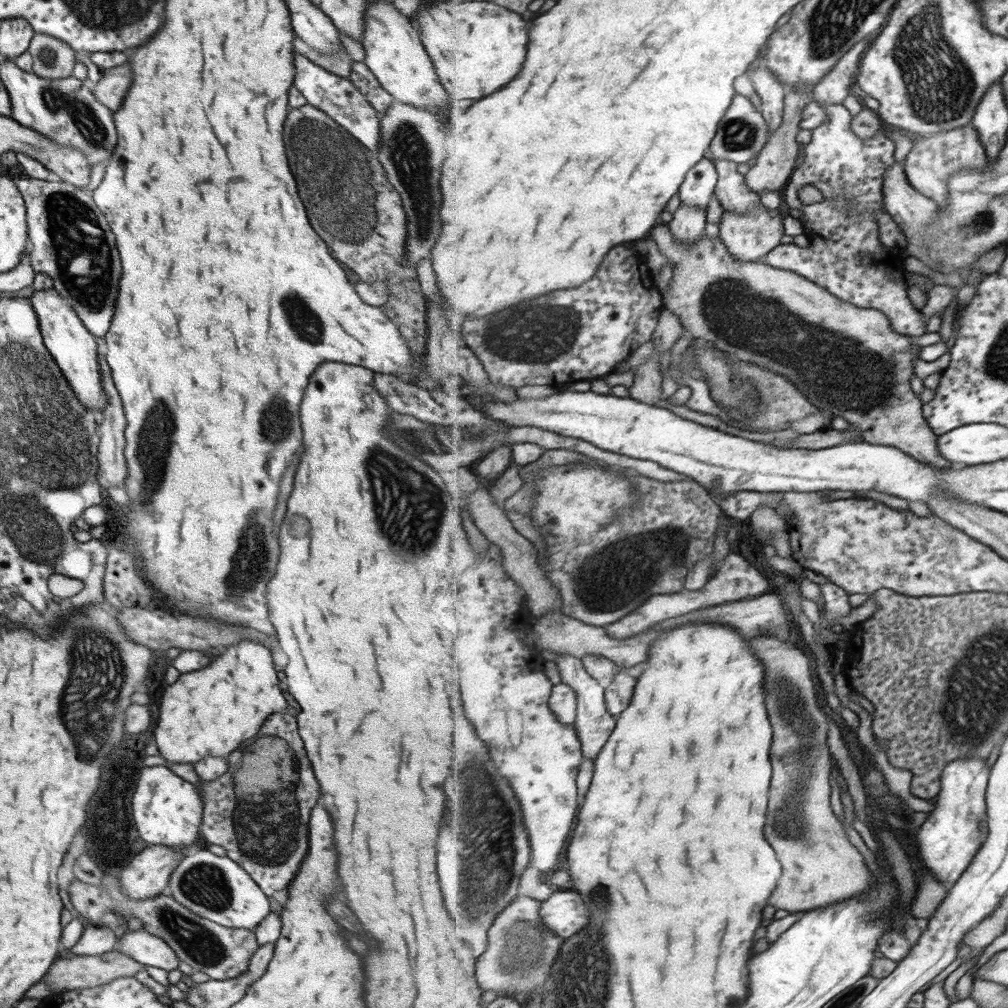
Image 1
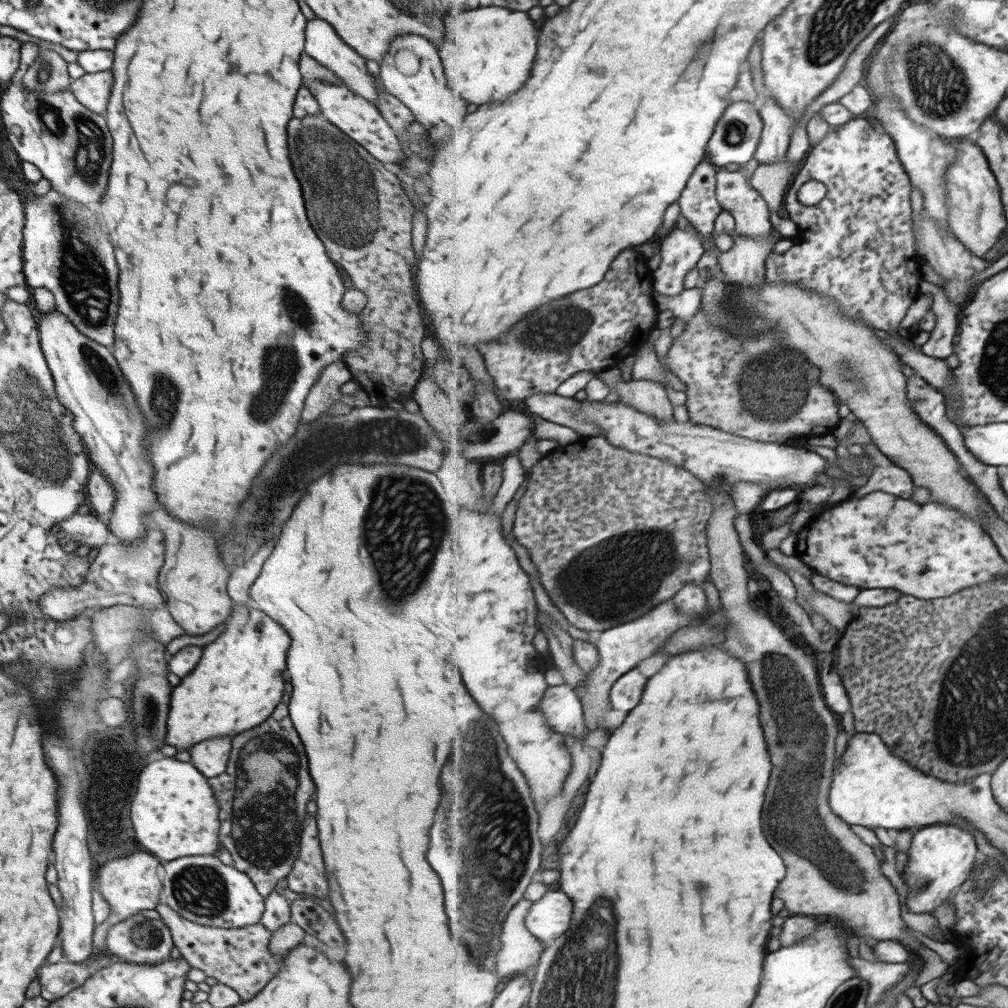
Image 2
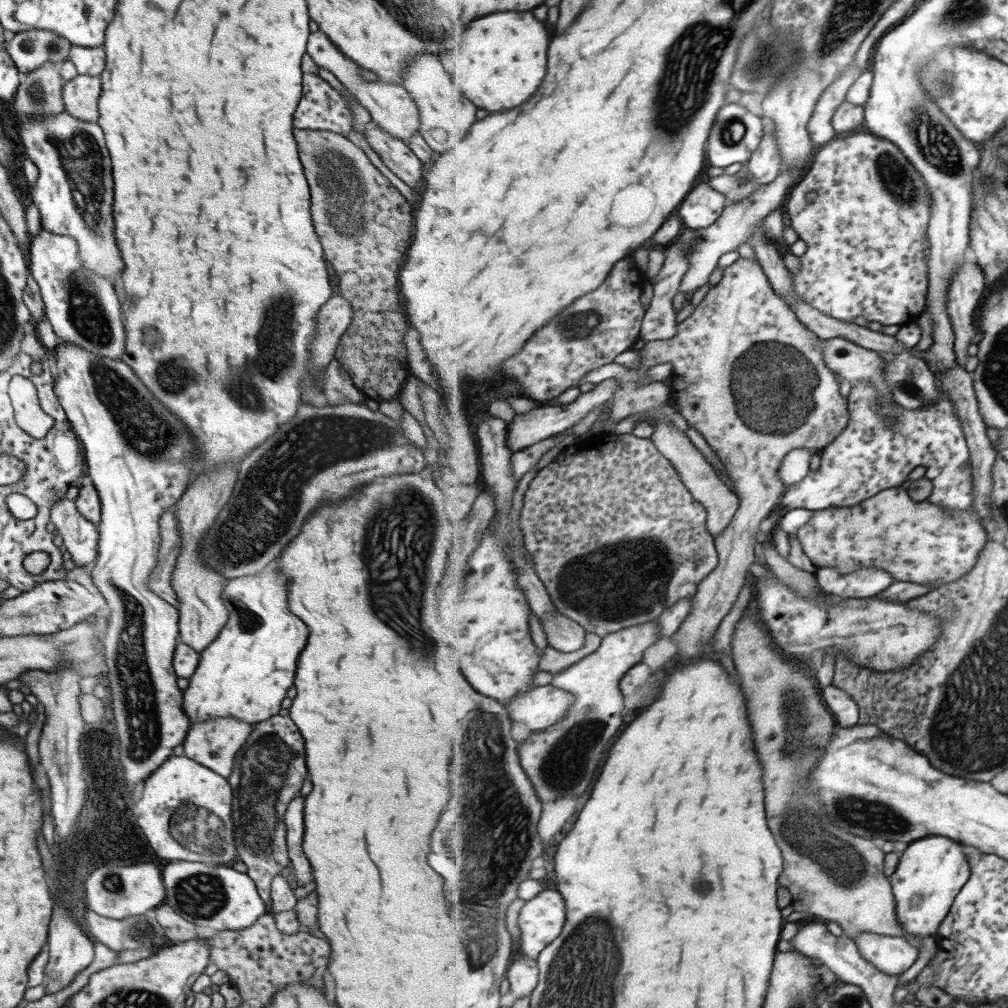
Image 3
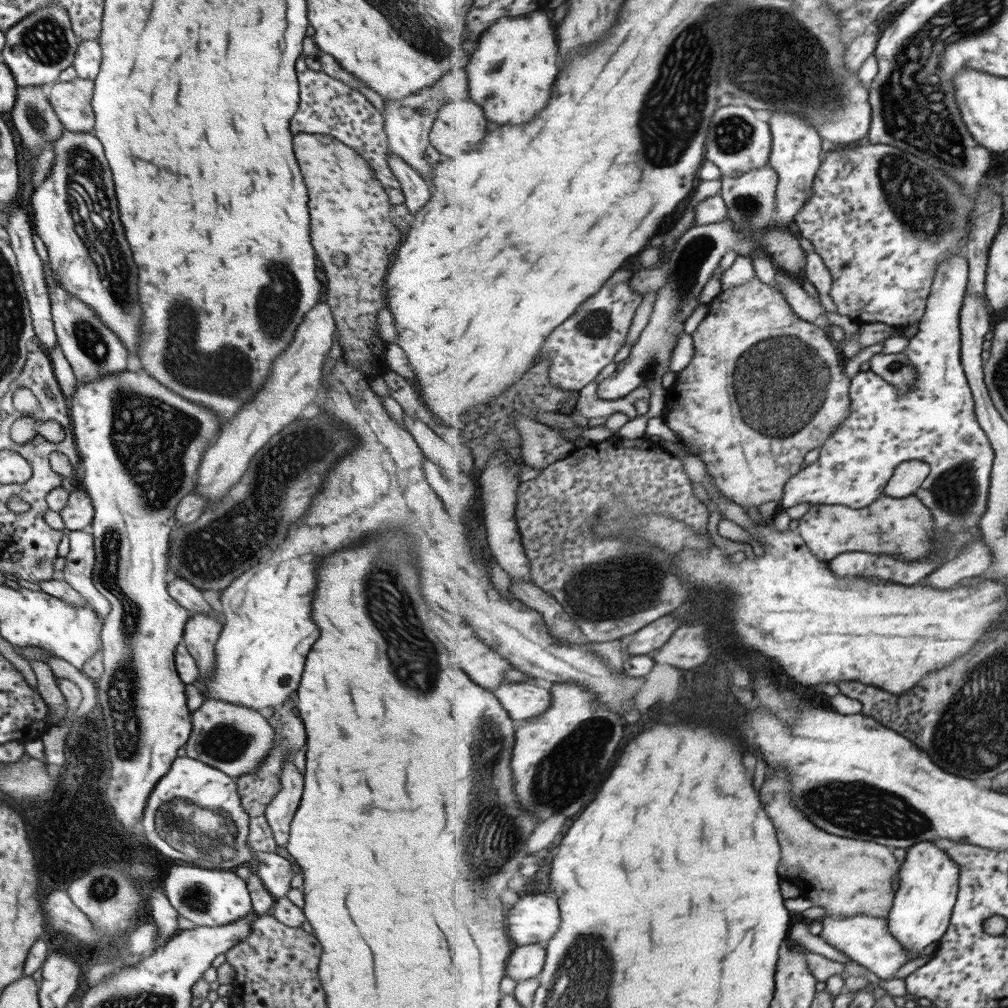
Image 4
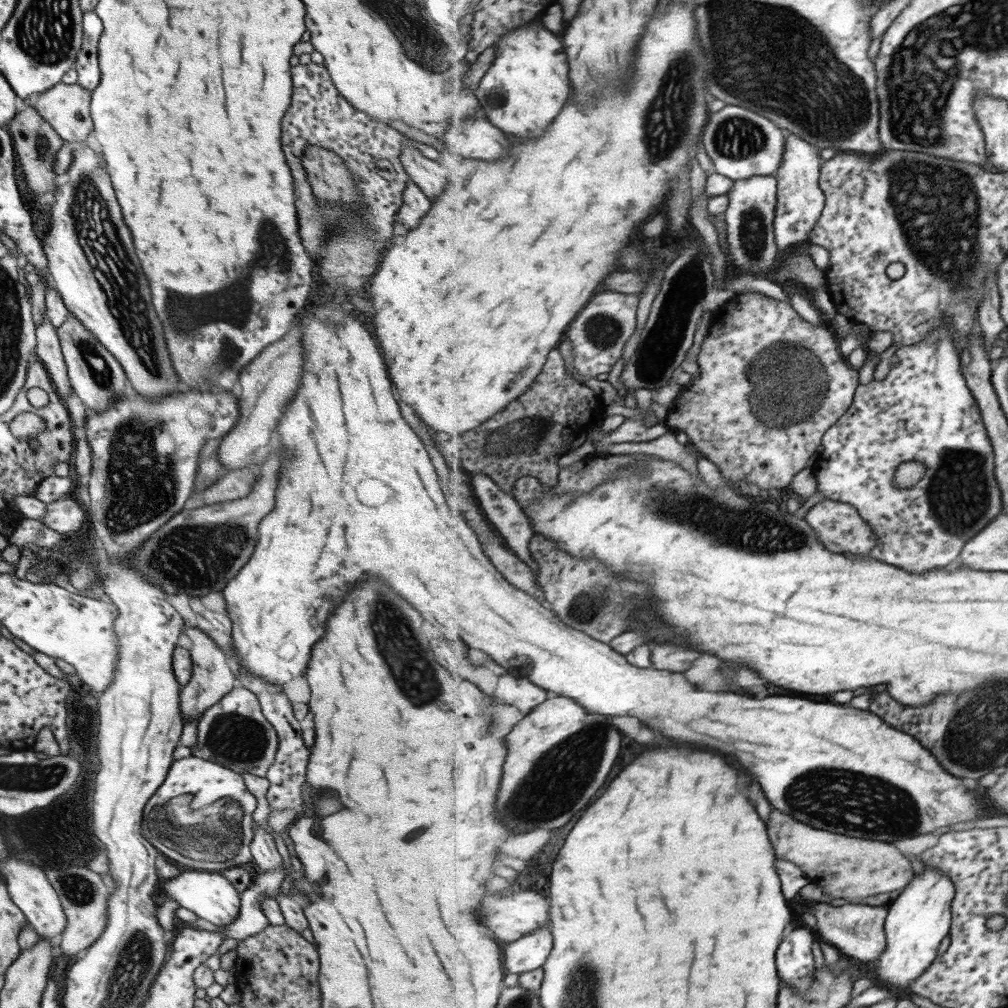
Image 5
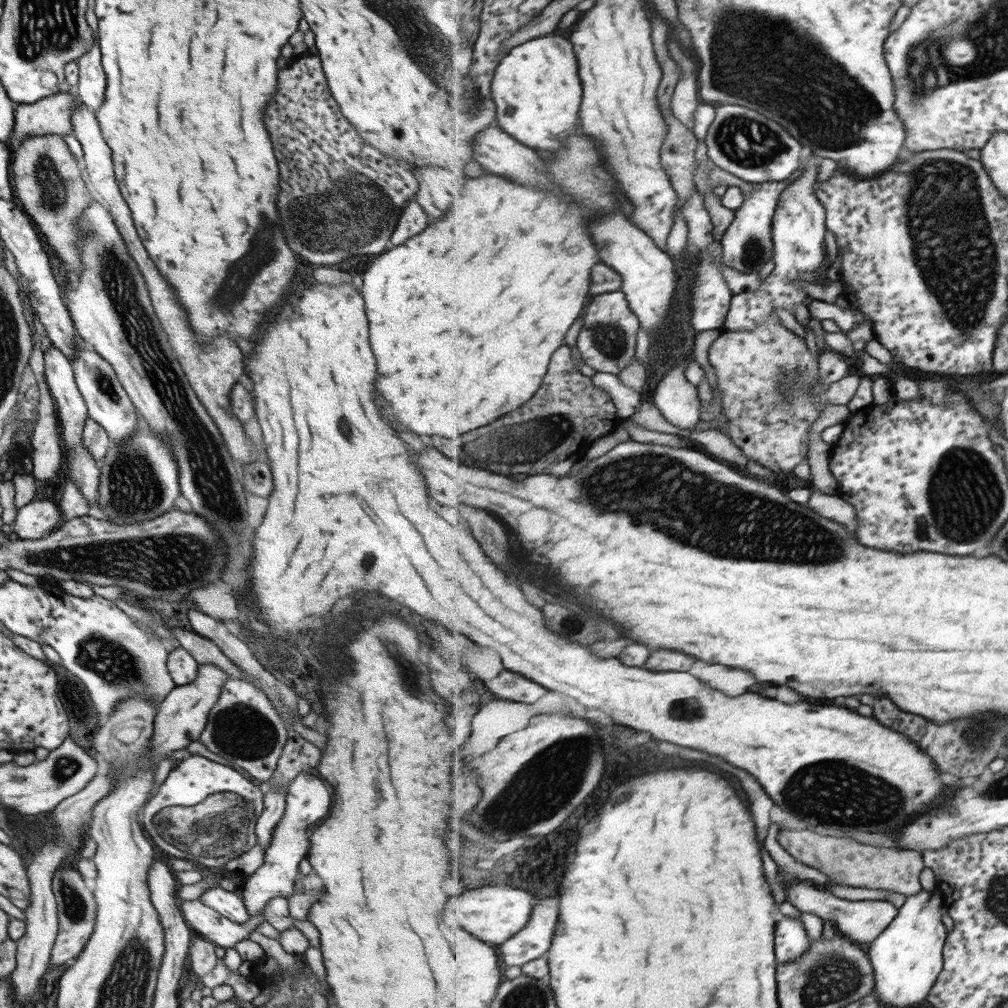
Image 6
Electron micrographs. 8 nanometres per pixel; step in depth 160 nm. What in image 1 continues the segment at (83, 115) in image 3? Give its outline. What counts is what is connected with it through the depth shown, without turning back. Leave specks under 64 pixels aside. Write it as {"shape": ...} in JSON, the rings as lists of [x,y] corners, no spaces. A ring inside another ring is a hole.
{"shape":[[[125,62],[122,65],[104,69],[97,84],[90,84],[95,98],[112,113],[119,110],[129,84],[131,84],[132,68]]]}

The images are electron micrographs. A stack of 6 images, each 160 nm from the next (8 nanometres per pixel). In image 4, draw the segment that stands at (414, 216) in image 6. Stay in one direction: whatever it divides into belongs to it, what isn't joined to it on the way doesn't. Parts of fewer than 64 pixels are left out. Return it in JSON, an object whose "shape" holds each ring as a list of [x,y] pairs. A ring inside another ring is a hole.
{"shape":[[[389,151],[386,161],[390,171],[399,181],[399,188],[404,196],[405,208],[408,210],[408,218],[419,210],[430,197],[430,187],[424,178],[410,164],[403,162],[396,154]]]}

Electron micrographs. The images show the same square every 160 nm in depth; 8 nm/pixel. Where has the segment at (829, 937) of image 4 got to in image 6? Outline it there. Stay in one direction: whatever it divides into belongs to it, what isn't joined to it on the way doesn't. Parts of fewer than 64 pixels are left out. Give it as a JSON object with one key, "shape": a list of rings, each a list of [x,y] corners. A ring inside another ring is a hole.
{"shape":[[[801,882],[785,886],[787,901],[803,912],[811,912],[823,921],[830,920],[834,928],[850,938],[855,944],[872,944],[878,936],[893,922],[897,916],[898,908],[892,902],[879,900],[845,900],[837,898],[812,882]]]}

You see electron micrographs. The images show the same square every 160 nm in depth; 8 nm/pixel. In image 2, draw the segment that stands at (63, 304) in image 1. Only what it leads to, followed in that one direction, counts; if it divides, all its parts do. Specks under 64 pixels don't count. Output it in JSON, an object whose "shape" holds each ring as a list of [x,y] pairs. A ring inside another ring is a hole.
{"shape":[[[57,309],[36,315],[41,352],[51,373],[55,400],[72,414],[73,428],[81,435],[93,464],[112,484],[116,499],[107,528],[113,541],[139,543],[150,524],[145,516],[156,508],[156,496],[150,489],[152,466],[141,450],[143,422],[132,390],[116,365],[110,350],[75,330],[75,326]]]}

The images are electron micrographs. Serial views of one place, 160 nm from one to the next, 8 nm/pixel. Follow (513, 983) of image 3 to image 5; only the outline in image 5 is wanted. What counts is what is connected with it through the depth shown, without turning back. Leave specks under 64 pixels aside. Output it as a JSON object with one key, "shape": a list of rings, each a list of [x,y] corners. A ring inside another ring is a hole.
{"shape":[[[550,924],[542,926],[538,932],[507,943],[506,965],[509,973],[520,975],[544,966],[554,947],[550,928]]]}

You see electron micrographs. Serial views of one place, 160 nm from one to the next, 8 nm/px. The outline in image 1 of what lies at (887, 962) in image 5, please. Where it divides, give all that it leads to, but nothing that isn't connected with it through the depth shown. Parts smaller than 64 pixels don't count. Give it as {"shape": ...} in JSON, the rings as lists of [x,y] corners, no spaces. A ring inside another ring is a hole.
{"shape":[[[959,758],[947,765],[943,772],[943,790],[934,800],[936,807],[920,825],[916,836],[921,859],[941,883],[957,883],[982,848],[981,822],[988,815],[986,794],[991,770],[987,760]]]}

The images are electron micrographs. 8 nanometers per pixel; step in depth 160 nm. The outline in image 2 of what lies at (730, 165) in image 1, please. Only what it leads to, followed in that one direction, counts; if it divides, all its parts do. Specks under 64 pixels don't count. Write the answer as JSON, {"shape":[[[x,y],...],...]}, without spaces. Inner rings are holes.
{"shape":[[[720,168],[716,193],[724,210],[736,218],[736,231],[749,238],[767,238],[774,229],[771,211],[763,195],[750,183],[744,170]]]}

